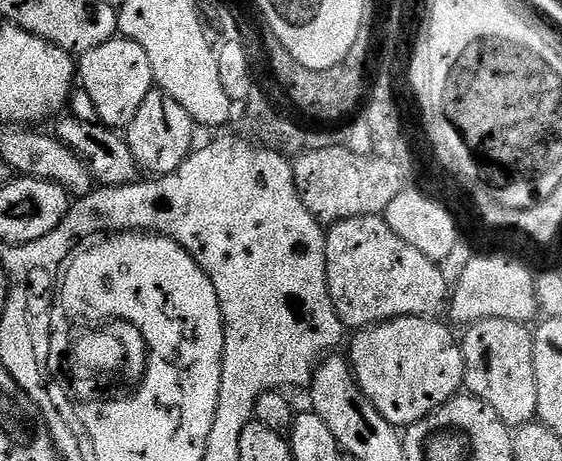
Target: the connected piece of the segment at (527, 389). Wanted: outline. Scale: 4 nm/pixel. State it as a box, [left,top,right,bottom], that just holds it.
[461,319,538,429]

